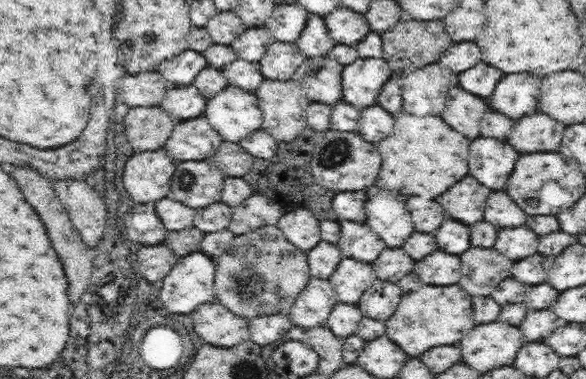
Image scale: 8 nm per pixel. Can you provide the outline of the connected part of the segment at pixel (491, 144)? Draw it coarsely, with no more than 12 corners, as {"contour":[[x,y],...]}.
{"contour":[[480,136],[470,144],[470,174],[502,190],[519,152]]}

